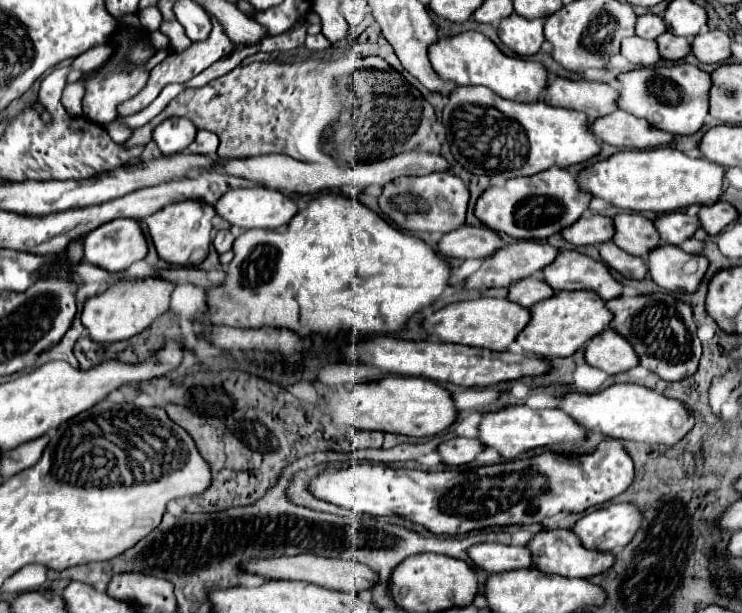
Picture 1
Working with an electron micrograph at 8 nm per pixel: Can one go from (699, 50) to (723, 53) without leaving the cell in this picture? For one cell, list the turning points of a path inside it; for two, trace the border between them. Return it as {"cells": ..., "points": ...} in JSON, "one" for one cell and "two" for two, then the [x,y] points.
{"cells":"one","points":[[711,55]]}

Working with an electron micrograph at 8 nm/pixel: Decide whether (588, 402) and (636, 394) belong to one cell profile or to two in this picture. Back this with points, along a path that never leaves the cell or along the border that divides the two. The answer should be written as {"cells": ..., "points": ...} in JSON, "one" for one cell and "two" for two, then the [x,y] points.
{"cells":"one","points":[[613,409]]}

